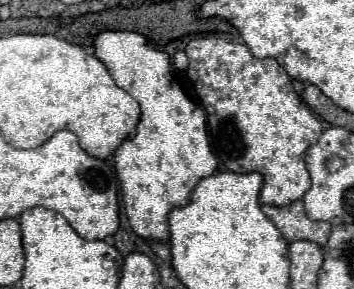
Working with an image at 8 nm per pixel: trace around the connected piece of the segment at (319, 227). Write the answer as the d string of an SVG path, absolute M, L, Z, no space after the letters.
M293 201L291 205L285 207L273 207L273 205L263 205L263 213L273 221L273 225L283 233L287 241L297 241L297 239L307 239L317 245L325 245L331 233L331 225L325 221L313 221L305 215L303 201Z

